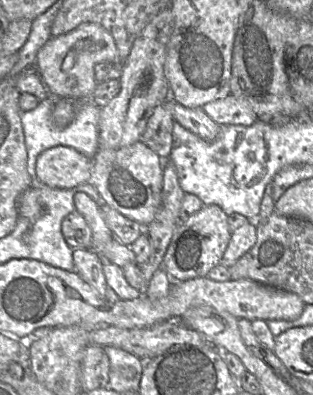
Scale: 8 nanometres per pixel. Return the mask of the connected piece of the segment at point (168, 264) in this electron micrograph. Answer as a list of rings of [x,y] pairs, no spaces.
[[[216,205],[203,206],[187,221],[178,224],[163,259],[162,267],[176,282],[206,277],[212,268],[221,263],[231,235],[228,216],[225,212]]]

